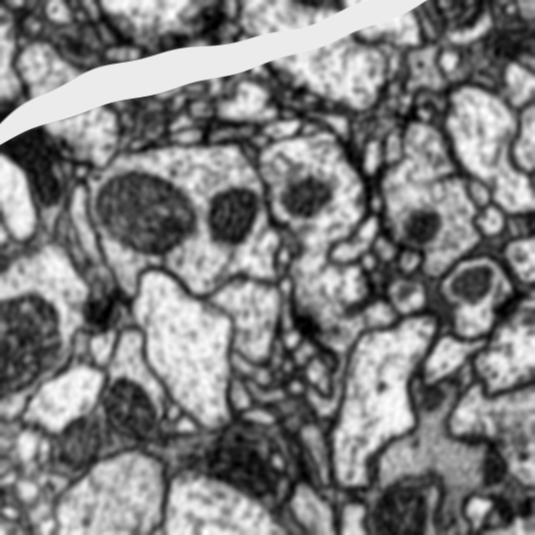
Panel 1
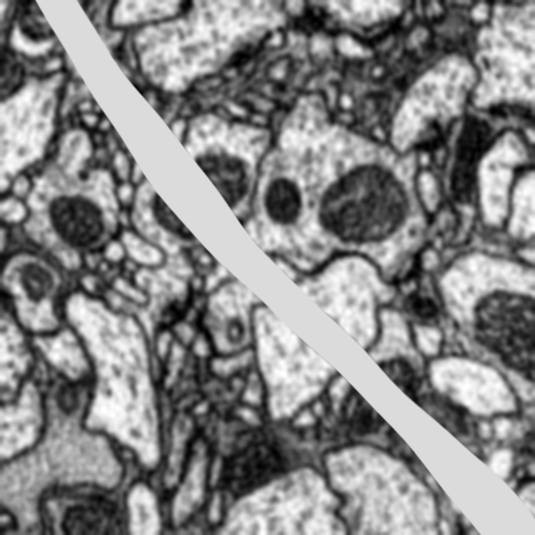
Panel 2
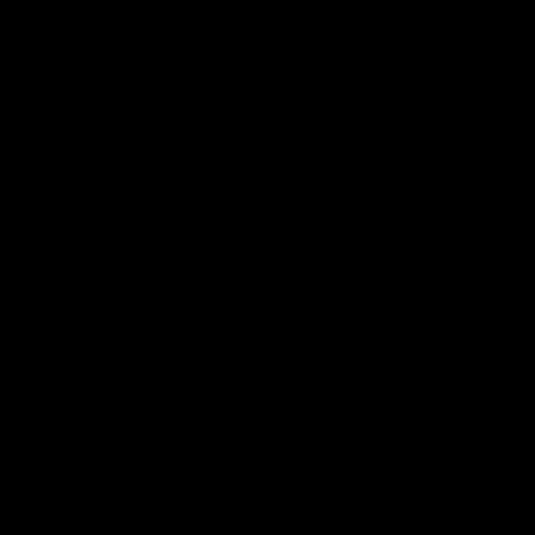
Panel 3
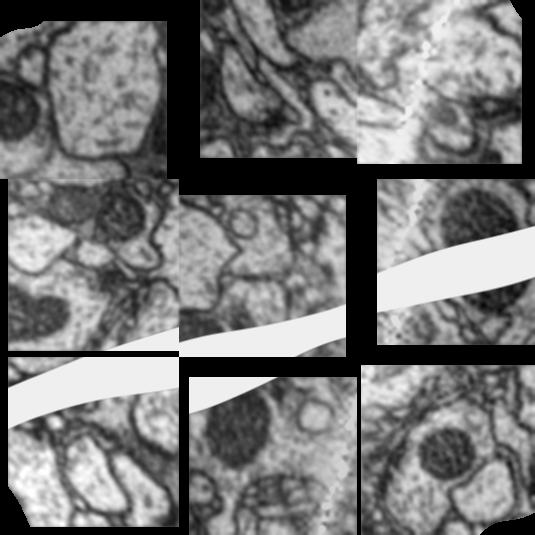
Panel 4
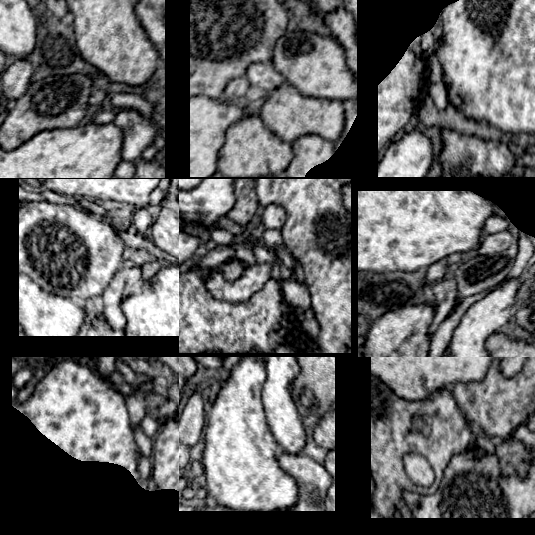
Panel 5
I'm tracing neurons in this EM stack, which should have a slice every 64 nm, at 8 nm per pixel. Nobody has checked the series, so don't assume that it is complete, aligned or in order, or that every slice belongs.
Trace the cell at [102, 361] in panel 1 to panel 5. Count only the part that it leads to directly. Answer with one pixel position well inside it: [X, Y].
[15, 77]

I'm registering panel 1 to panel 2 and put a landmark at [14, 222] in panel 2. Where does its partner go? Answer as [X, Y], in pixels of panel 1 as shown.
[488, 233]

